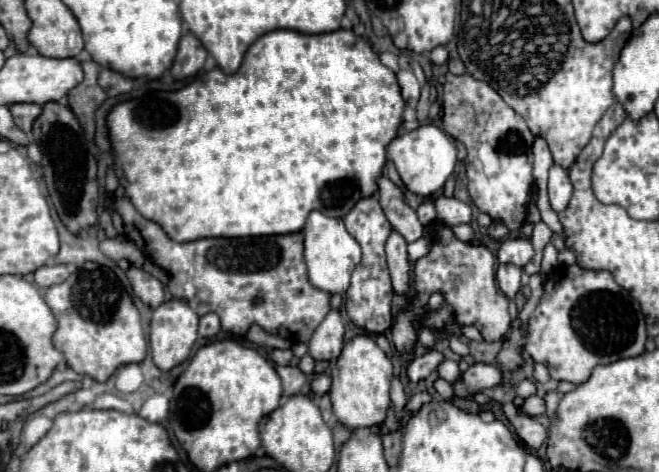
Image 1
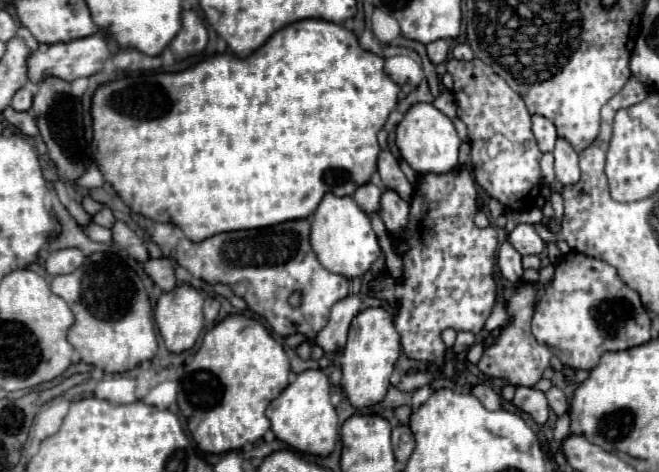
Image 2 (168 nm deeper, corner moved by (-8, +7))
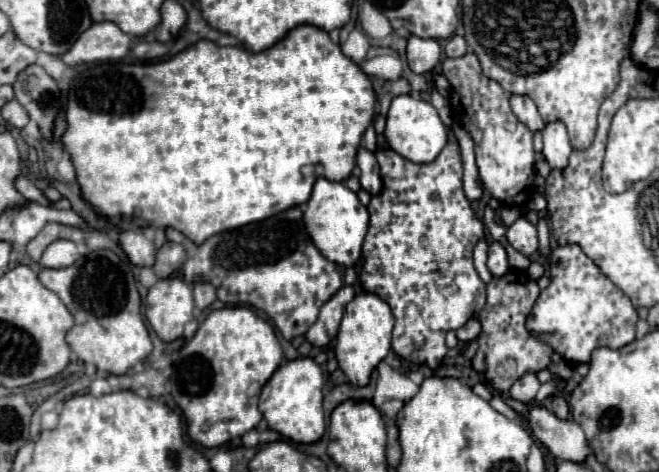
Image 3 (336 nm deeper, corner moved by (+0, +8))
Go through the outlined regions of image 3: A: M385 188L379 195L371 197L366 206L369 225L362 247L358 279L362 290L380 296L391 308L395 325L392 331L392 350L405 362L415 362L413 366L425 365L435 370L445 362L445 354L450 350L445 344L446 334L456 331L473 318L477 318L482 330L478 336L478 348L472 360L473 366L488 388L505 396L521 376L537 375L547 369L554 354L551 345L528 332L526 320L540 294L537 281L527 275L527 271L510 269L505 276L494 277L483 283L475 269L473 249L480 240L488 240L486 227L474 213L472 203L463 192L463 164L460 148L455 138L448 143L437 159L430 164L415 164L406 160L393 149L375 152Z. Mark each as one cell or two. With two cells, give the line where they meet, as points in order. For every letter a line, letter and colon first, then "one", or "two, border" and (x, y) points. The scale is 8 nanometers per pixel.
A: two, border (486, 283), (484, 306), (477, 318)

